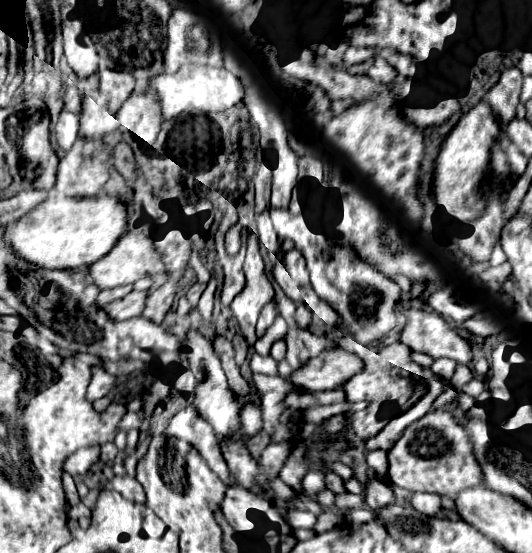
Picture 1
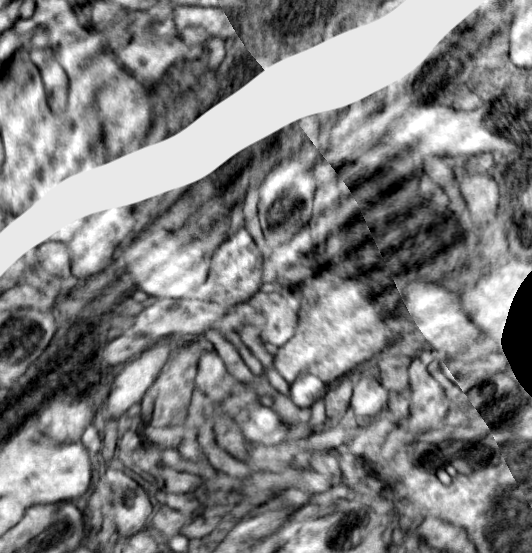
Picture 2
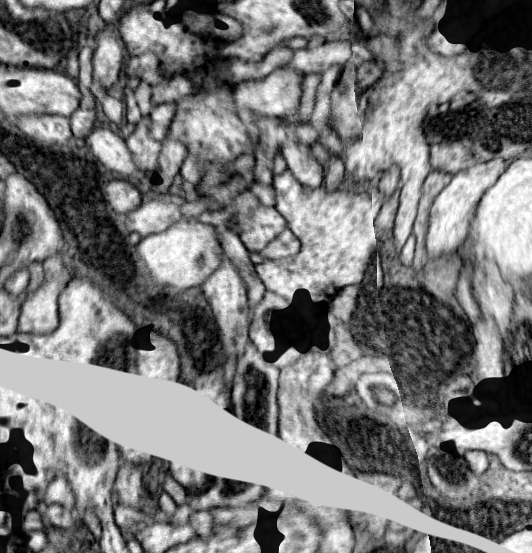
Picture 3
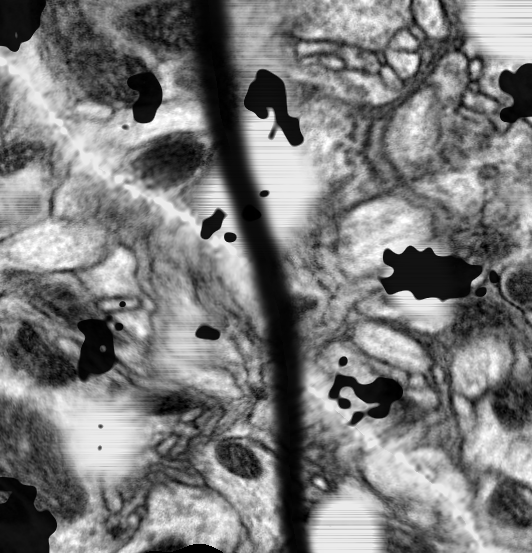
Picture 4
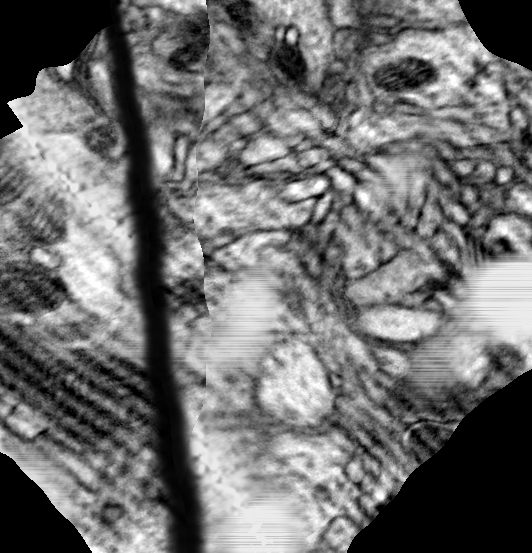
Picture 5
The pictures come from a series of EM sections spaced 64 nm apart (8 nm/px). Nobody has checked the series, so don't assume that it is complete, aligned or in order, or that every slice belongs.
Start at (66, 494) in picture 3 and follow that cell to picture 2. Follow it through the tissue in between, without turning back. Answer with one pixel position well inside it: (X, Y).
(55, 80)

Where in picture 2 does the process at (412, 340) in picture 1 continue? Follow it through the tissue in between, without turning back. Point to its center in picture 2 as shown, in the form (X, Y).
(134, 379)

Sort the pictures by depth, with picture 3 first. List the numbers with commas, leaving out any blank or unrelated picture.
3, 2, 5, 4, 1

